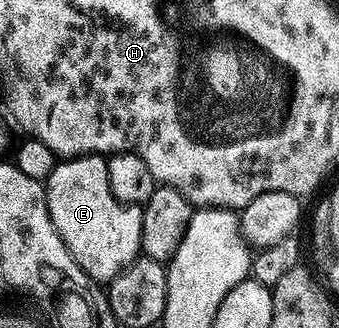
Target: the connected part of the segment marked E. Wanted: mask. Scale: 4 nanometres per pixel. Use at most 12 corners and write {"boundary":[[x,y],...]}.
{"boundary":[[102,155],[57,162],[48,212],[97,284],[141,254],[142,210]]}

